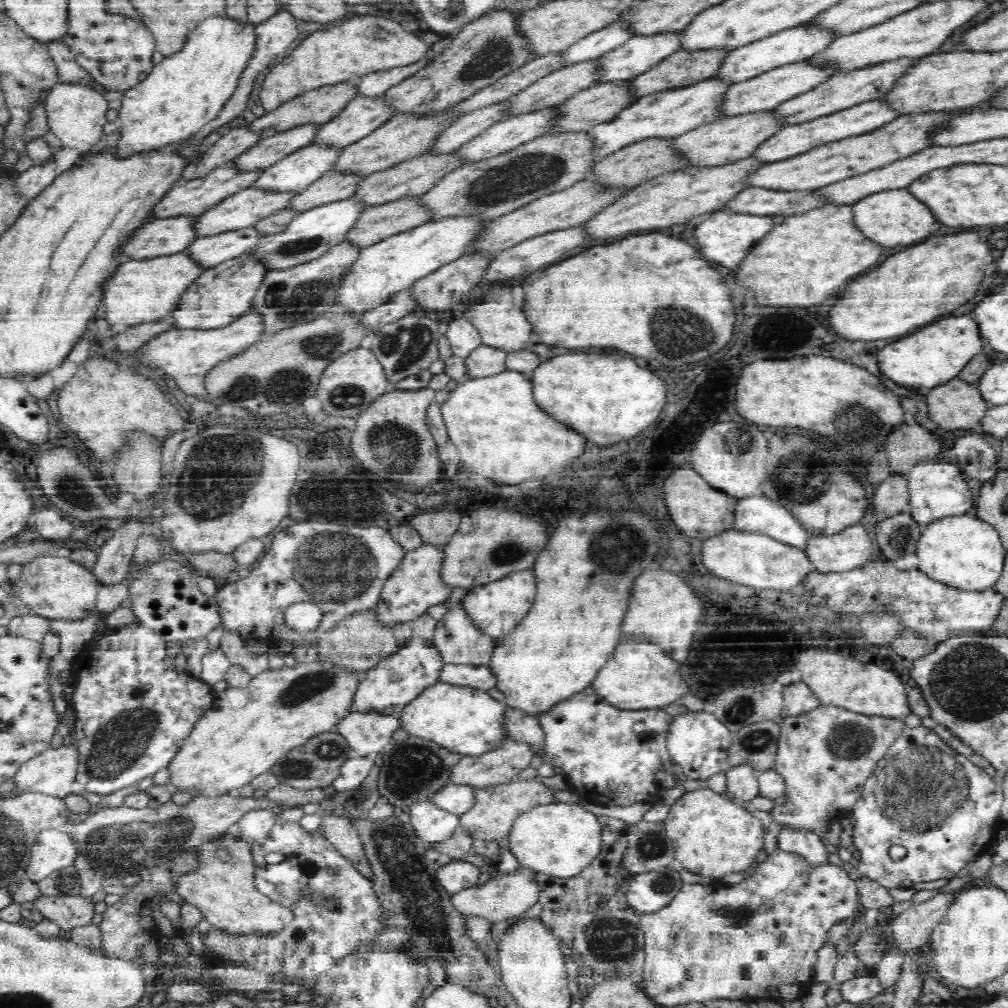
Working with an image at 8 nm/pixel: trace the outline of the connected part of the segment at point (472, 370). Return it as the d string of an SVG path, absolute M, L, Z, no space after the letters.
M481 344L465 358L465 380L504 372L506 357L505 350Z

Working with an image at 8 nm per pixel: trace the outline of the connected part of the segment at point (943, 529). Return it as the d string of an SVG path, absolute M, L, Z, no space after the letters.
M973 512L937 518L927 524L918 539L917 569L934 580L969 591L994 586L1003 569L1003 558L1006 556L1006 549L999 536L1000 533L994 525L980 520Z

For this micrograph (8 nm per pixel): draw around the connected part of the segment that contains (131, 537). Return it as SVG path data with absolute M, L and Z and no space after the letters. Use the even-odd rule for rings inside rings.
M138 518L126 519L126 522L115 530L112 538L100 548L92 569L103 584L115 585L124 578L137 540L144 532L142 524L143 521Z

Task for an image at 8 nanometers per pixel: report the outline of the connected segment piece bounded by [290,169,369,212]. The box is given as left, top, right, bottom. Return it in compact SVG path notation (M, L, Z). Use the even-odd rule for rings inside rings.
M329 170L324 173L322 178L318 178L314 184L301 190L290 206L304 212L317 204L352 196L358 192L358 188L364 184L364 180L368 176L368 173L358 173L358 171Z

